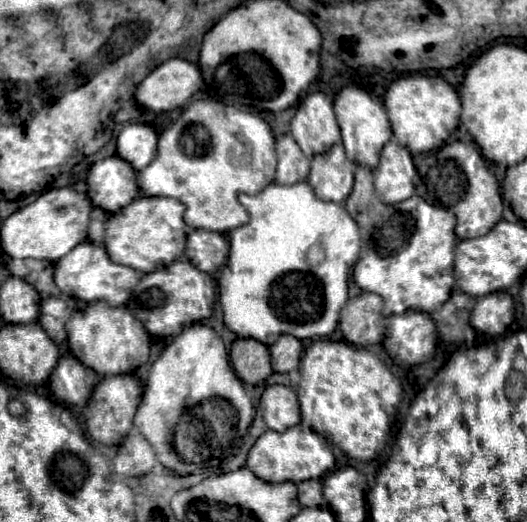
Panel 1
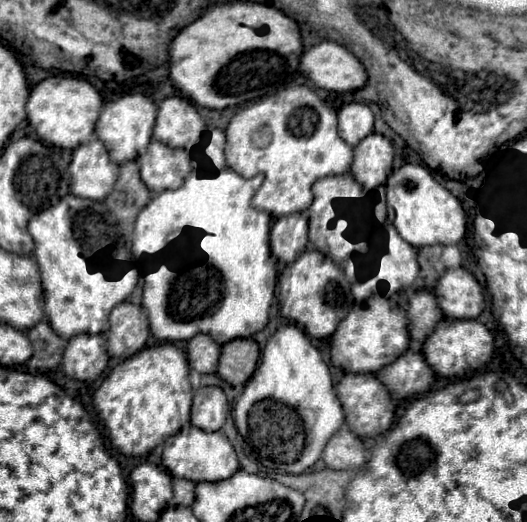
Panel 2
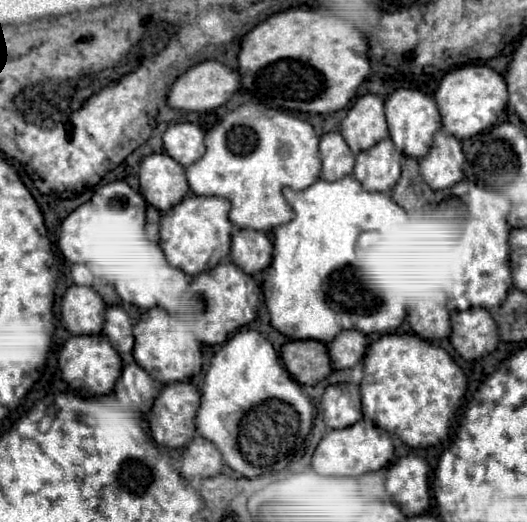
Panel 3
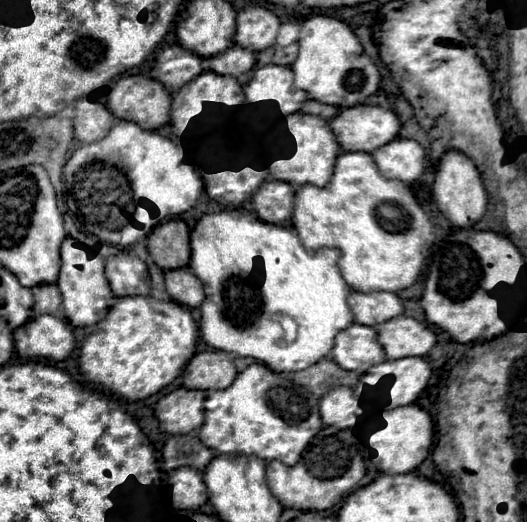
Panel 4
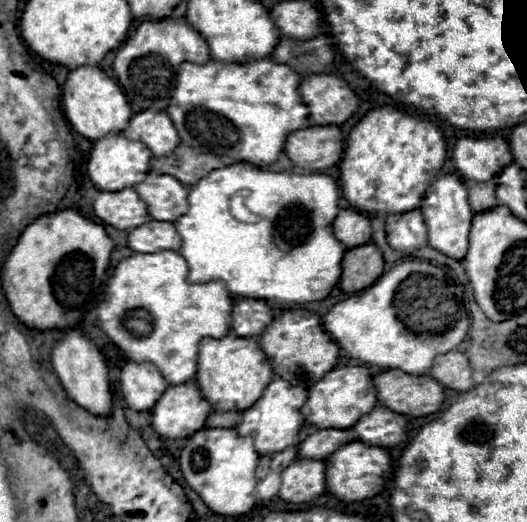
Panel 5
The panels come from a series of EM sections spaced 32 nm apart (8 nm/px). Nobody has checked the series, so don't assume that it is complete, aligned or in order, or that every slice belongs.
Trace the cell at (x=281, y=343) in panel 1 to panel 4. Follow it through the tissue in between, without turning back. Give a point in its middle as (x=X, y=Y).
(x=185, y=288)

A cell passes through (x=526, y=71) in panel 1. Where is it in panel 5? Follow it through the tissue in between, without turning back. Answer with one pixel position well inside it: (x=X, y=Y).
(x=77, y=19)

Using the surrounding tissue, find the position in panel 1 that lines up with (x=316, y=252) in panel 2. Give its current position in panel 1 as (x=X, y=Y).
(x=174, y=262)

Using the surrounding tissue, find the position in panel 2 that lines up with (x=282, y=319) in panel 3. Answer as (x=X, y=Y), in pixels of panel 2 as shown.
(x=258, y=314)

